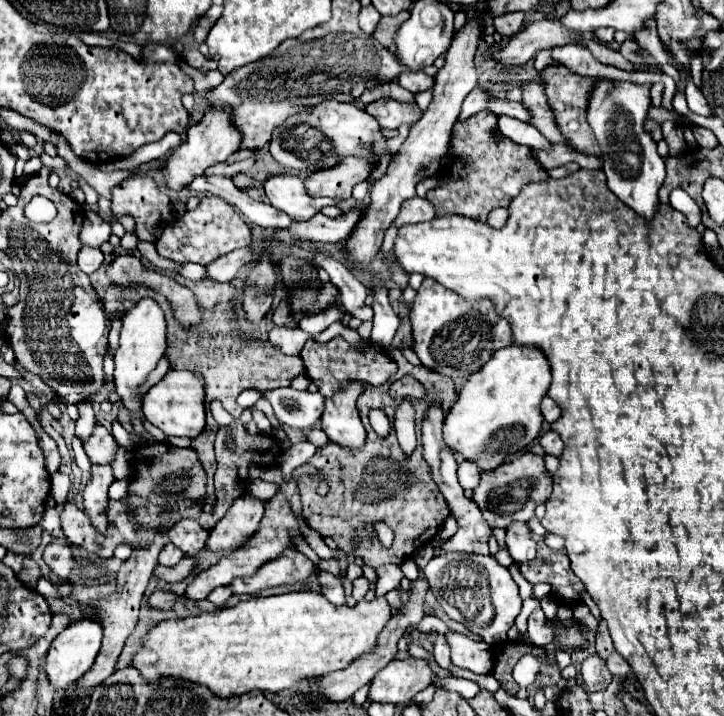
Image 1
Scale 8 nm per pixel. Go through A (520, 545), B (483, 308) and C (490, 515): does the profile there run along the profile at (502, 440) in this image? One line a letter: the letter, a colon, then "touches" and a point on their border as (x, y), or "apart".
A: apart
B: touches (488, 360)
C: touches (504, 461)

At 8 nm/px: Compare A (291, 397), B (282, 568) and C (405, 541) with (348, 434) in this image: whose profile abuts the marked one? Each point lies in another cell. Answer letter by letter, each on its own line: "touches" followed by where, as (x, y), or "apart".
A: touches (323, 408)
B: apart
C: touches (361, 422)

